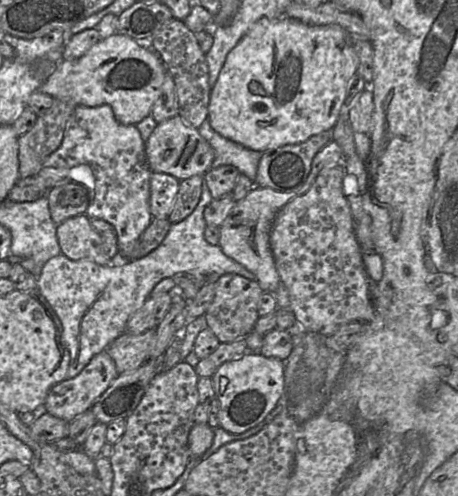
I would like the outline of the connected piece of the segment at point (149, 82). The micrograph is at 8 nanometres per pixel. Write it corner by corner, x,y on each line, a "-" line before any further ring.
114,34
93,45
82,57
73,61
62,60
38,90
52,98
70,99
76,105
109,105
119,123
136,125
151,114
165,74
165,65
147,43

